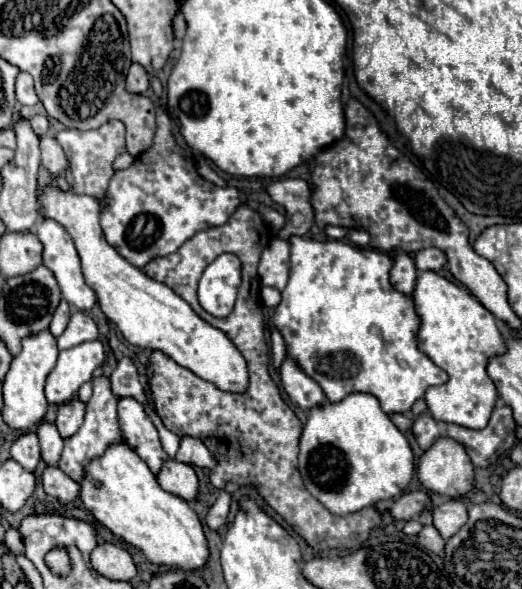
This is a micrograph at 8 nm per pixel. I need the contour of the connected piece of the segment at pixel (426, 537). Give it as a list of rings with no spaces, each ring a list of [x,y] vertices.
[[[424,526],[422,530],[420,530],[420,534],[418,534],[418,542],[426,548],[426,550],[430,550],[430,552],[434,552],[434,554],[438,554],[438,556],[442,556],[444,554],[444,538],[438,534],[438,530],[434,528],[434,526]]]

